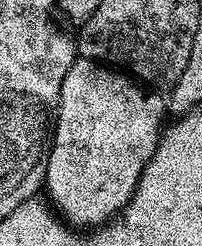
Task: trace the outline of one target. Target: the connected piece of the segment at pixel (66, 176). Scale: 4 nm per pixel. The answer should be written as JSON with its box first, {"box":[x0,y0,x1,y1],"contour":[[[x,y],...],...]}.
{"box":[46,57,166,227],"contour":[[[77,57],[76,63],[66,74],[66,80],[62,82],[60,107],[54,119],[54,141],[46,158],[48,190],[56,201],[55,209],[61,215],[64,213],[65,219],[72,218],[73,227],[103,227],[127,206],[132,193],[136,191],[144,165],[151,160],[162,137],[160,125],[164,122],[166,98],[160,94],[163,93],[145,88],[139,81],[123,73],[113,72],[107,65],[91,58]]]}

